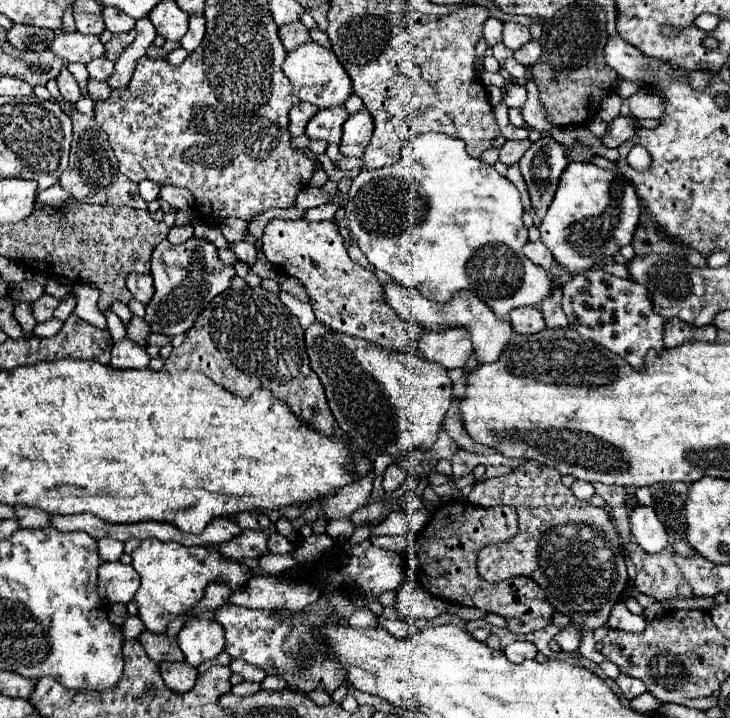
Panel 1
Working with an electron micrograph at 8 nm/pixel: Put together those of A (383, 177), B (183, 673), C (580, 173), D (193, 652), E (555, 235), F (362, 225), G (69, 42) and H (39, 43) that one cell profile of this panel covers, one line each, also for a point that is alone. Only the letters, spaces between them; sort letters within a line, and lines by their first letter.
A F
B
C E
D
G
H

